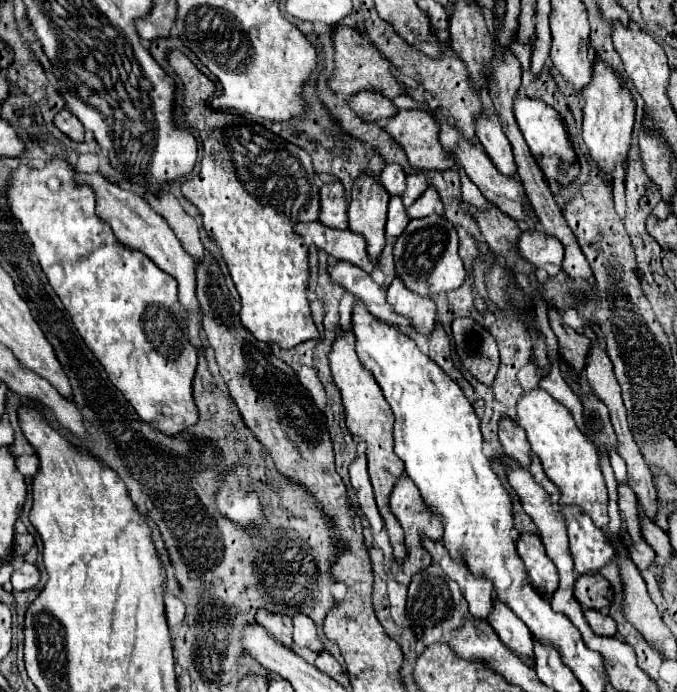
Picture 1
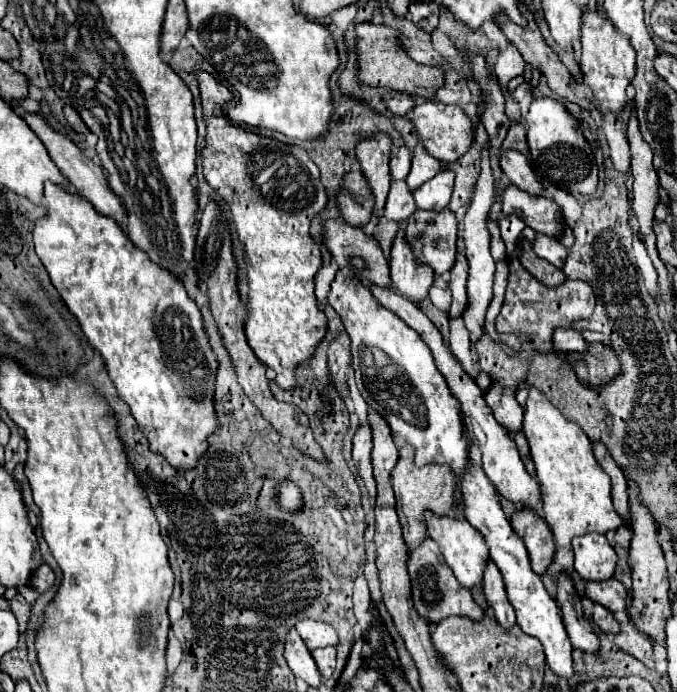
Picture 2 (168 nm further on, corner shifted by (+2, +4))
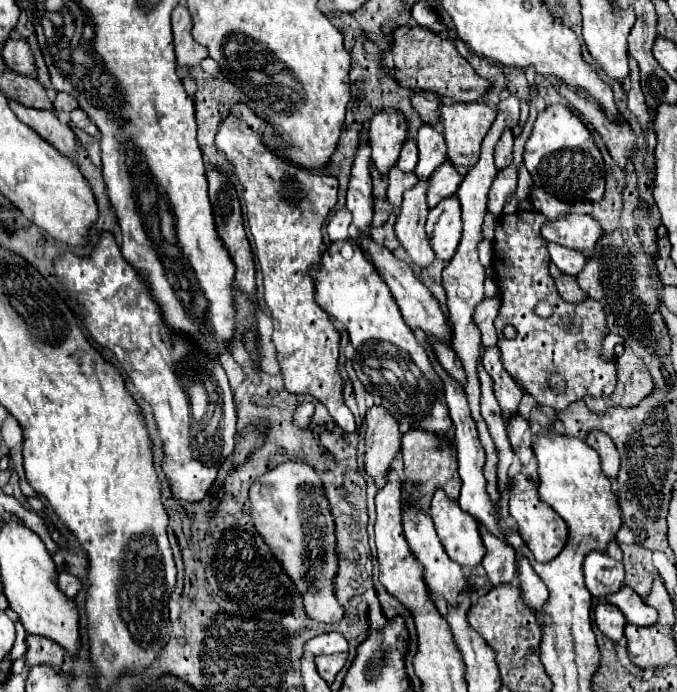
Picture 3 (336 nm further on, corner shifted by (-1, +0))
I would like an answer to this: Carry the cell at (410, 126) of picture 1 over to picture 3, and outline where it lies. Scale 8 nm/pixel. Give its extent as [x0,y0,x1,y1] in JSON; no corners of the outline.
[440,102,498,168]

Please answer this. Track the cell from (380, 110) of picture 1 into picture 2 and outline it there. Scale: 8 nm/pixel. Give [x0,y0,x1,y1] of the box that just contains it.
[383,92,413,116]

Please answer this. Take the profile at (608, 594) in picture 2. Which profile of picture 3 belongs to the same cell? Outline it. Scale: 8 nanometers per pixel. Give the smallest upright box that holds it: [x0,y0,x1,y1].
[606,586,658,626]

